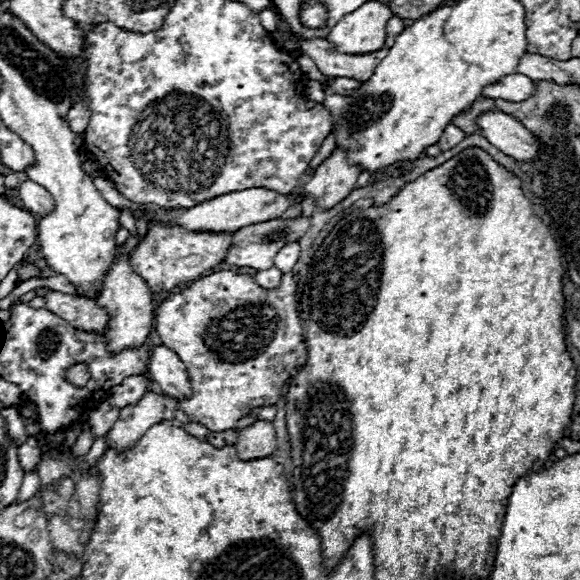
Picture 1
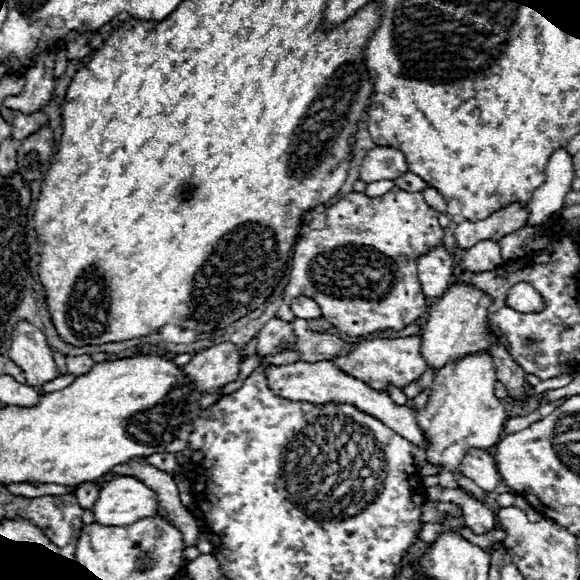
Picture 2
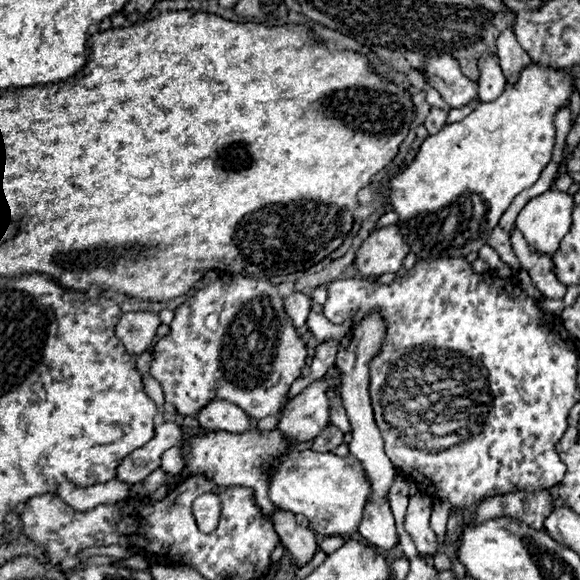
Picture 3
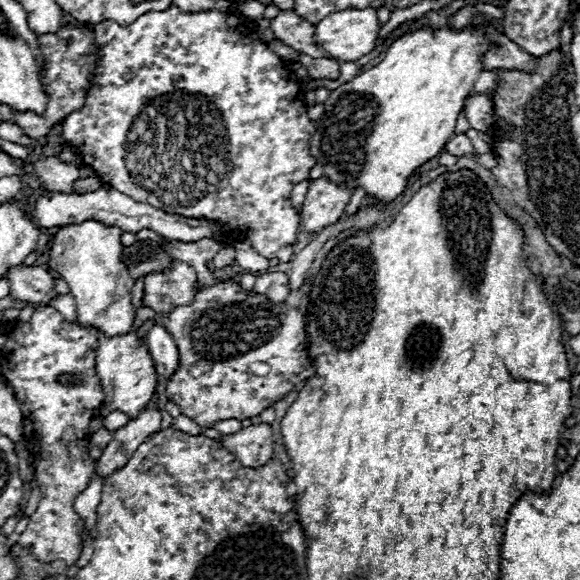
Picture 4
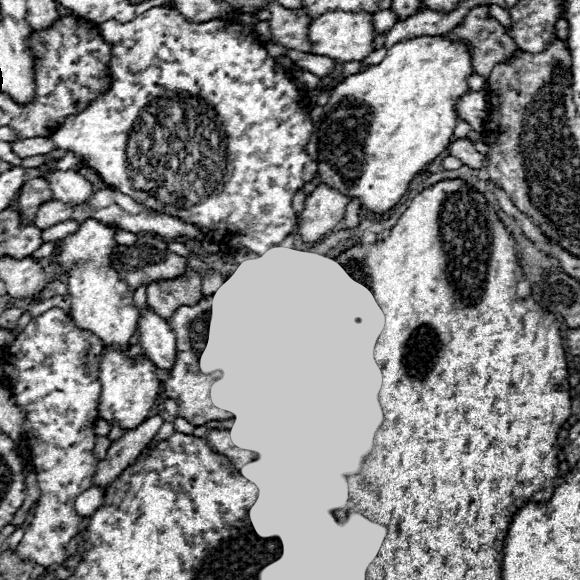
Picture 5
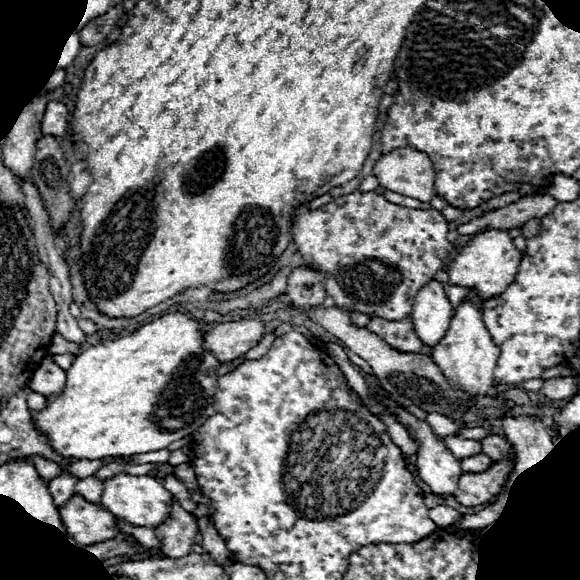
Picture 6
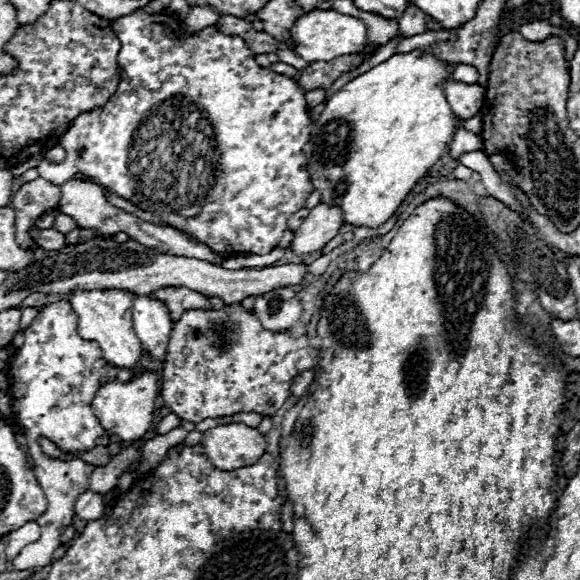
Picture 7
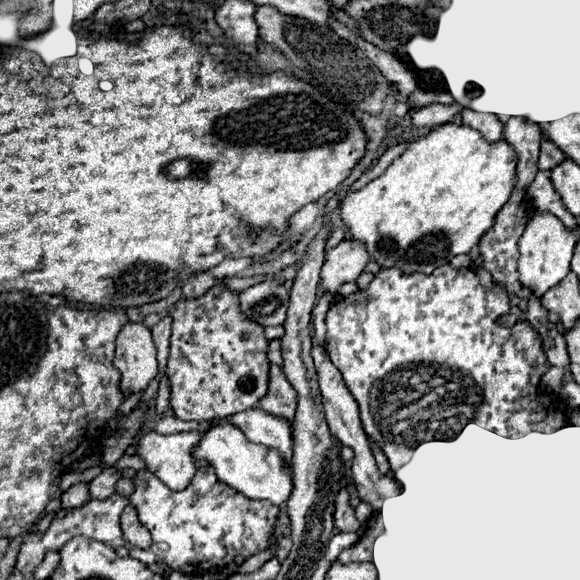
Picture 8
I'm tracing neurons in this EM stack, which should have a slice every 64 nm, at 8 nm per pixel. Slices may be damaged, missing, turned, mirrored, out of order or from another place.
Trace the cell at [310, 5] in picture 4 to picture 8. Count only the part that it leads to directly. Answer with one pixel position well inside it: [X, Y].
[577, 193]

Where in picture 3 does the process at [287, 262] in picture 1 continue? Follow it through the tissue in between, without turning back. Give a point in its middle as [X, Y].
[472, 388]

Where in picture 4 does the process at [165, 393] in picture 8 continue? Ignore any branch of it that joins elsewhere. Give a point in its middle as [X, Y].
[125, 442]

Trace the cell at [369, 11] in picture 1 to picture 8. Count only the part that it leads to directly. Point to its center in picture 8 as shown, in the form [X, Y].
[544, 252]

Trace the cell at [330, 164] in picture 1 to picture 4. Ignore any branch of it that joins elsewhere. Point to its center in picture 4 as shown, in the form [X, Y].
[325, 203]

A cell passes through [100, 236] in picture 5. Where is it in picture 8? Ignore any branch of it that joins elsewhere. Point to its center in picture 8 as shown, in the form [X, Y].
[258, 471]

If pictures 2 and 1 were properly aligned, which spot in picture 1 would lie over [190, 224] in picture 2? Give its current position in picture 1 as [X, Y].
[408, 310]

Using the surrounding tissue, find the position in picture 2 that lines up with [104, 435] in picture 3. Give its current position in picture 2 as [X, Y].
[493, 174]

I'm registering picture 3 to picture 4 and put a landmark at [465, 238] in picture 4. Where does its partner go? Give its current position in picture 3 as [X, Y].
[337, 114]

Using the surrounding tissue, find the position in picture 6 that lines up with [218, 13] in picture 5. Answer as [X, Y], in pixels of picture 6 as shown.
[232, 570]

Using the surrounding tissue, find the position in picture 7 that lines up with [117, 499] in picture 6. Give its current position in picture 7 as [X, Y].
[353, 26]

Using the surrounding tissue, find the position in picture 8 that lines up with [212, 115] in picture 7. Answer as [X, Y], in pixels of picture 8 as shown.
[466, 363]

